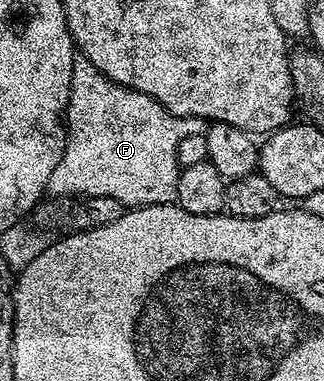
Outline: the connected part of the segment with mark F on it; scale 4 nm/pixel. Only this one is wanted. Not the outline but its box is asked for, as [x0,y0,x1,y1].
[48,56,206,208]

